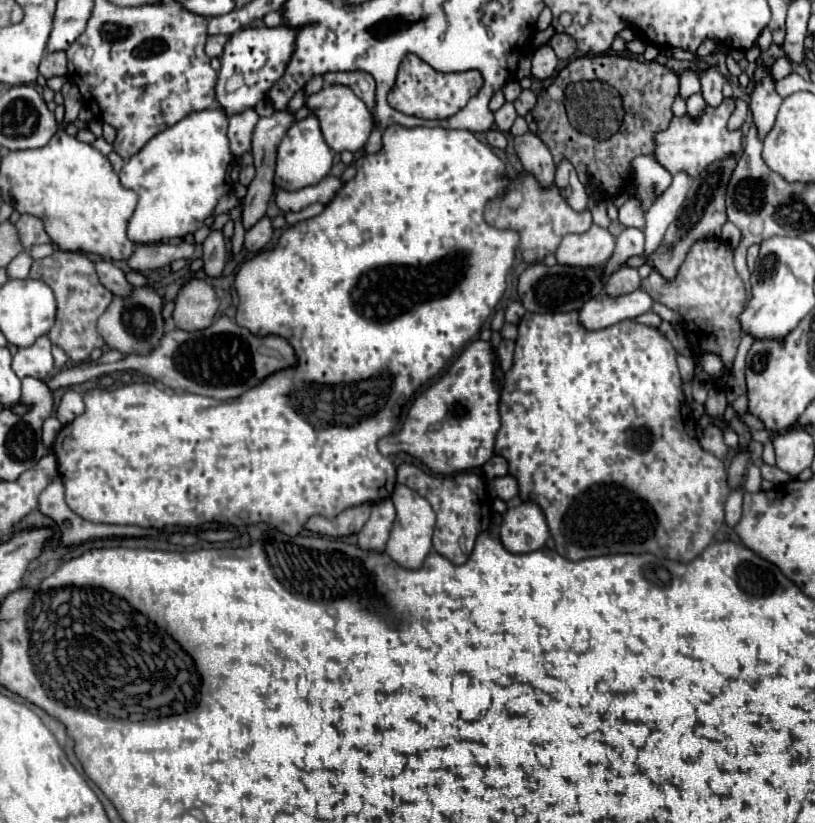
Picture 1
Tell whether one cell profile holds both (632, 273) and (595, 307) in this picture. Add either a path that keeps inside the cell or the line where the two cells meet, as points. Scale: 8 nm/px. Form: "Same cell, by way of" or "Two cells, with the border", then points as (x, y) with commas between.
Two cells, with the border (604, 294), (608, 295), (609, 297), (618, 297), (624, 296), (624, 294), (631, 294), (632, 292), (634, 292), (634, 290), (639, 289)

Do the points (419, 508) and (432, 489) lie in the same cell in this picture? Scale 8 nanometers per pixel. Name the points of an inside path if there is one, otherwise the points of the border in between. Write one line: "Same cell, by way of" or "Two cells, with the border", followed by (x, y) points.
Two cells, with the border (397, 484), (405, 484), (408, 488), (418, 492), (422, 498), (428, 499), (432, 510), (436, 513), (432, 550)

